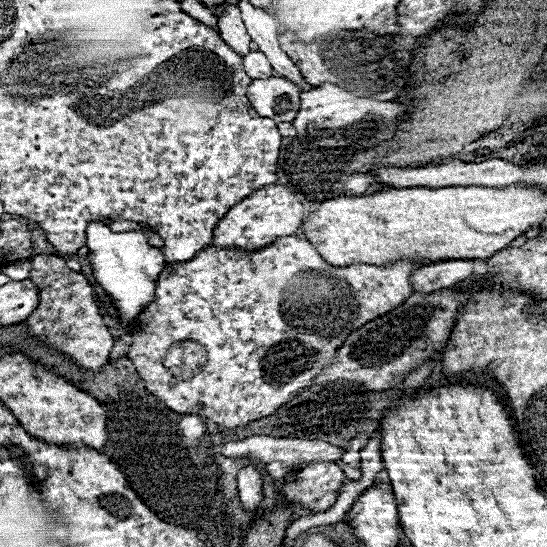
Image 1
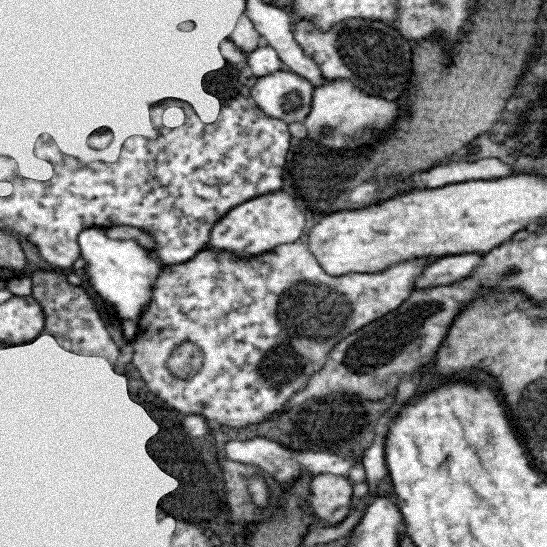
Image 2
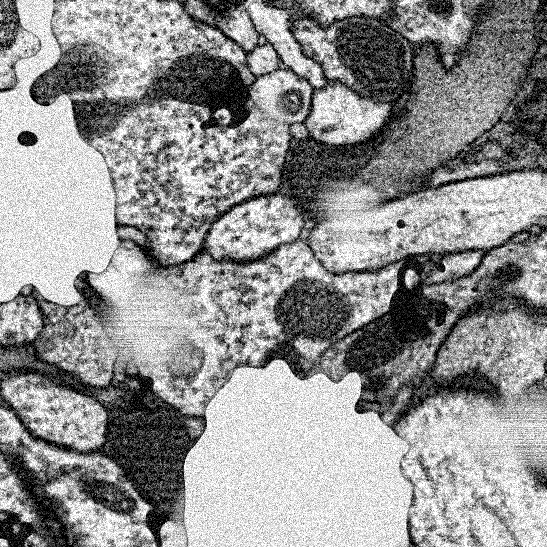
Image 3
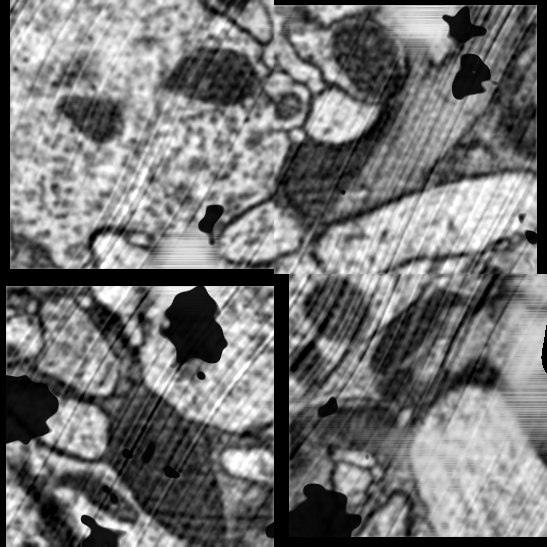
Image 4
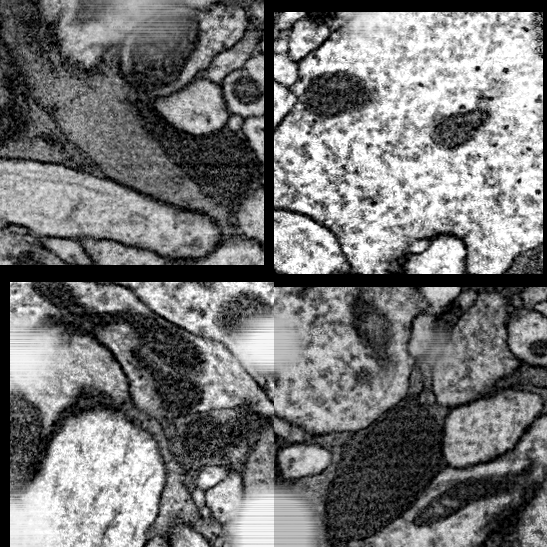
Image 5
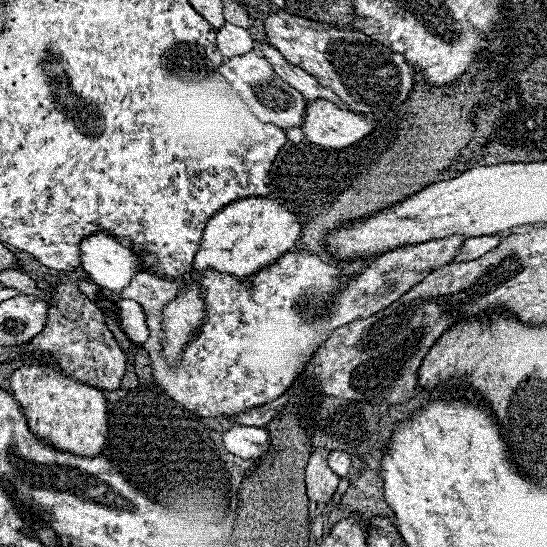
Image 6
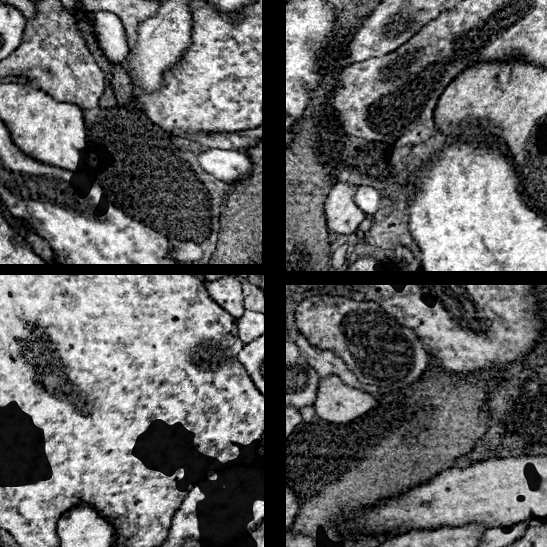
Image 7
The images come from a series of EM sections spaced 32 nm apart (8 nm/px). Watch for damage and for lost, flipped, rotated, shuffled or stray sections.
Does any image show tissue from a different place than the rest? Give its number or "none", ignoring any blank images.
none

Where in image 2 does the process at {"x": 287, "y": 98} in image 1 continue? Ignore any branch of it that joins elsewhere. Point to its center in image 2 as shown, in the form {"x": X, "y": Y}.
{"x": 283, "y": 96}

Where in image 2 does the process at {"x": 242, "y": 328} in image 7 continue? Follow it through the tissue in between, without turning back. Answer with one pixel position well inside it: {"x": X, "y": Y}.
{"x": 264, "y": 60}

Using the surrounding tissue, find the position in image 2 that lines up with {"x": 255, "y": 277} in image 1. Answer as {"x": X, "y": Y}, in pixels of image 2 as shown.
{"x": 251, "y": 280}

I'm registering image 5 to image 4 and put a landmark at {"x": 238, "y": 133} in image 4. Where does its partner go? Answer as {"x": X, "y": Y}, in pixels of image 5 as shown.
{"x": 318, "y": 144}

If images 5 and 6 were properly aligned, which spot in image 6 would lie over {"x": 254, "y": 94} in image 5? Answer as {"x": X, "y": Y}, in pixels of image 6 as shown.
{"x": 266, "y": 99}

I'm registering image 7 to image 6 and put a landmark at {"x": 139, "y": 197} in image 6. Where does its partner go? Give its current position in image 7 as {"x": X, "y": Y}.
{"x": 127, "y": 467}

